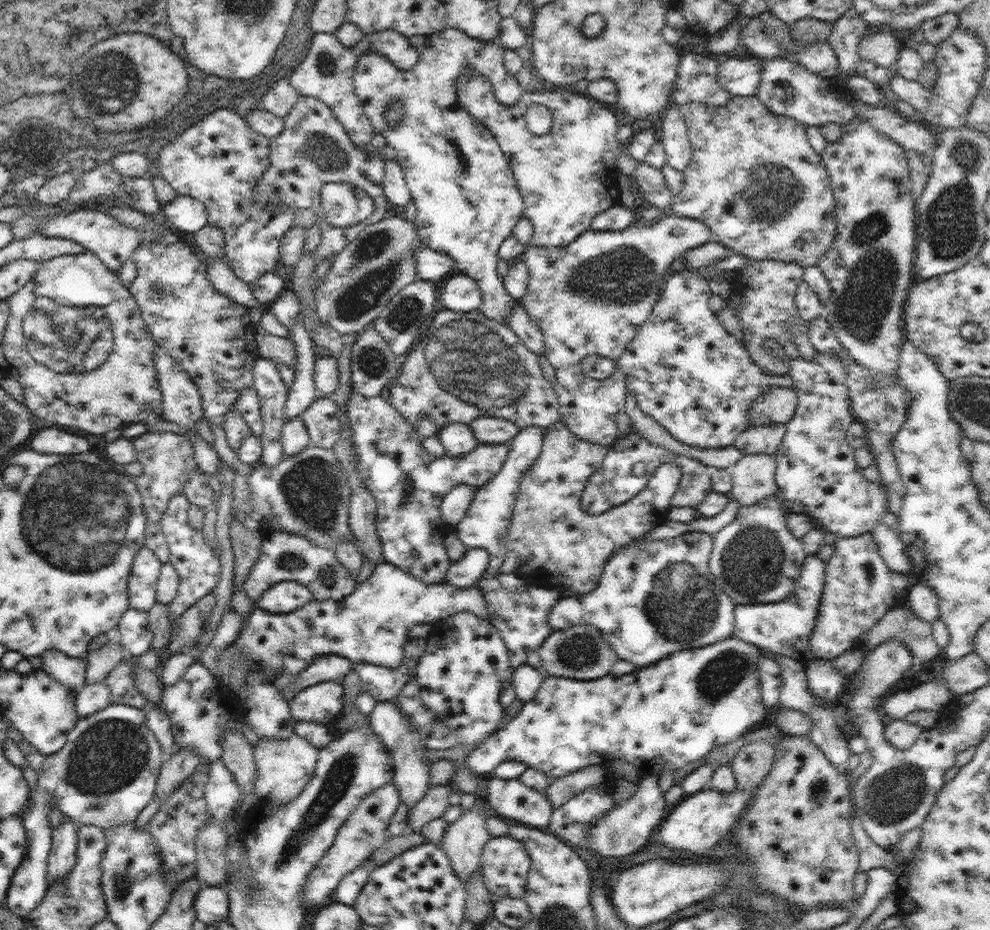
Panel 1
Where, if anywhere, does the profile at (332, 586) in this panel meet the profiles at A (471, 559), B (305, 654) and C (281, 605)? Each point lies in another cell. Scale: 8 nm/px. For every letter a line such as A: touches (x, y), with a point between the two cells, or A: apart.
A: apart
B: touches (339, 599)
C: touches (290, 580)

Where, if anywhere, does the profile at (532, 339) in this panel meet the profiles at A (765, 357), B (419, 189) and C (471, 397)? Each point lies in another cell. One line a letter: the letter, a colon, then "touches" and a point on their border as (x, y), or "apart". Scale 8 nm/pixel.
A: apart
B: touches (511, 311)
C: touches (521, 340)

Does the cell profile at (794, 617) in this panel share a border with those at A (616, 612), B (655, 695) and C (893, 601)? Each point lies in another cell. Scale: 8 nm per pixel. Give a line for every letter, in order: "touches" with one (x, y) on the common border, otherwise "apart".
A: touches (733, 620)
B: touches (751, 644)
C: touches (817, 614)

